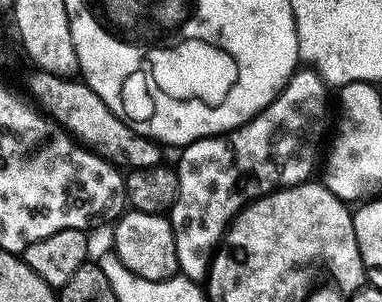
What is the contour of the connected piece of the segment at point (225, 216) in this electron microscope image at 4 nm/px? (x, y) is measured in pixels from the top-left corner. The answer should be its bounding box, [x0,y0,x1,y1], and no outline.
[167,68,331,284]

